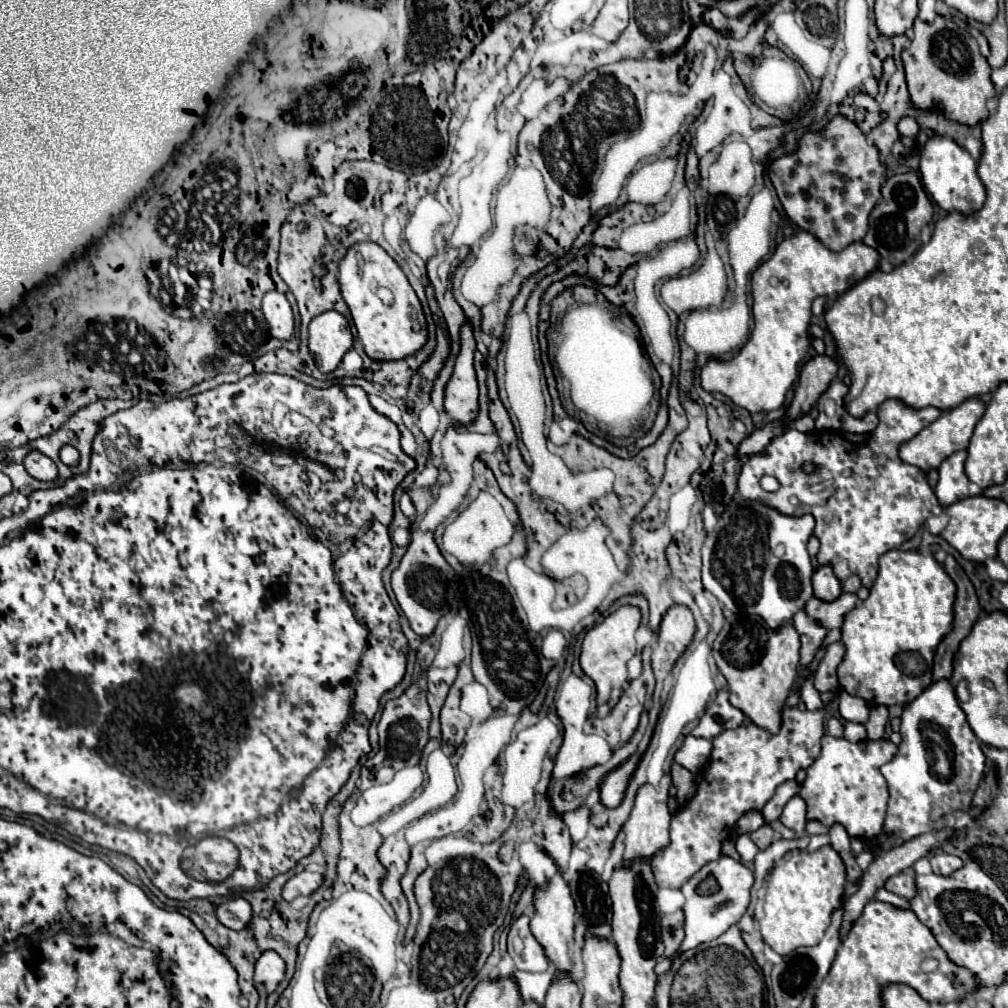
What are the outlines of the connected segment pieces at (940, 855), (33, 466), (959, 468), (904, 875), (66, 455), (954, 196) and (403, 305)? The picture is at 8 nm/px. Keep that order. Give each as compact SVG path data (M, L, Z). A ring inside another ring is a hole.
M935 852L929 858L929 864L933 868L935 874L951 874L953 870L961 868L961 858L953 856L953 854L945 854L945 852Z
M29 452L25 458L25 470L41 482L53 482L57 480L57 466L55 462L49 462L49 458L45 458L41 452Z
M959 450L939 466L939 482L935 486L935 496L943 508L969 496L969 478L963 470L965 458L967 452Z
M905 870L901 874L895 874L891 876L887 882L885 882L885 888L897 896L903 896L903 898L913 898L915 894L915 878L913 878L913 872L911 870Z
M63 446L61 448L61 462L67 466L77 466L79 464L79 452L73 446Z
M935 134L925 142L921 152L919 172L931 198L947 212L957 210L961 214L971 214L979 210L985 202L985 186L977 176L977 162L971 158L971 154L965 148L961 148L955 140L947 136Z
M361 242L357 246L351 246L349 254L341 260L339 266L339 284L343 298L351 310L359 338L363 342L363 350L371 360L401 360L425 346L427 320L423 316L421 302L403 270L381 246L373 242ZM383 286L389 288L395 296L395 302L391 306L385 306L377 296L377 290Z

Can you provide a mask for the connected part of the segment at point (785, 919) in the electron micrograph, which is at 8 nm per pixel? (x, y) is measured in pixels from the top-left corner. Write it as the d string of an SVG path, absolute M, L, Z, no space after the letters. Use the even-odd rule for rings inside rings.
M823 846L811 854L807 850L793 850L769 876L763 906L765 916L759 922L763 940L781 956L801 946L815 946L831 924L831 914L843 904L845 882L845 864L831 846Z

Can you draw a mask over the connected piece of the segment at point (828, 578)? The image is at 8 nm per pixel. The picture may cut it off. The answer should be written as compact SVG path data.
M821 566L813 574L813 590L815 590L815 598L819 598L821 602L833 602L841 594L841 582L835 578L829 566Z

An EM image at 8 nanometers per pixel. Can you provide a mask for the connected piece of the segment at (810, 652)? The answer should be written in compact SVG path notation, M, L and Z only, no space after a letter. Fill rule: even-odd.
M797 612L793 618L793 626L801 636L801 670L807 670L811 666L811 662L815 660L817 650L821 648L827 630L821 630L821 626L817 626L817 622L809 622L809 616L805 616L805 612Z

